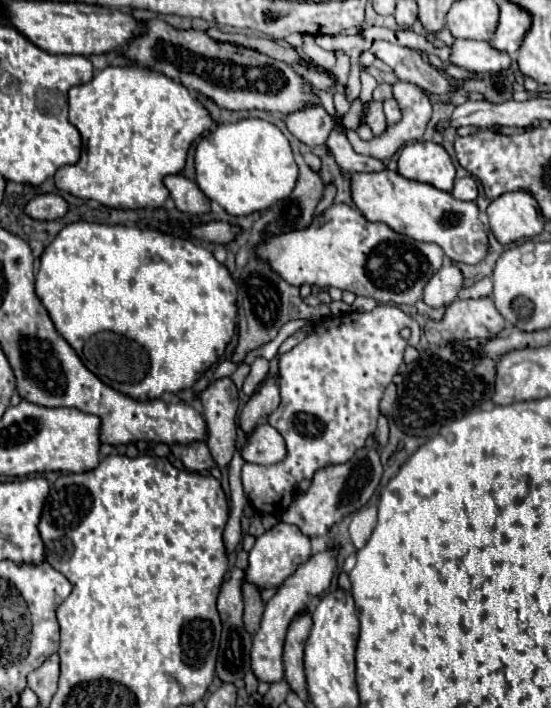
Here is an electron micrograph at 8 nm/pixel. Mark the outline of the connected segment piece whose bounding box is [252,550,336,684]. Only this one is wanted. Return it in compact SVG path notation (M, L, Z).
M324 550L318 554L312 554L310 560L280 586L280 590L274 594L274 598L268 600L264 616L262 616L262 626L254 636L254 646L252 646L252 672L260 682L276 684L284 678L284 666L282 666L282 646L284 646L284 636L286 628L292 622L292 618L298 612L308 610L308 598L324 592L330 586L332 574L336 570L336 560L334 560L334 550Z

